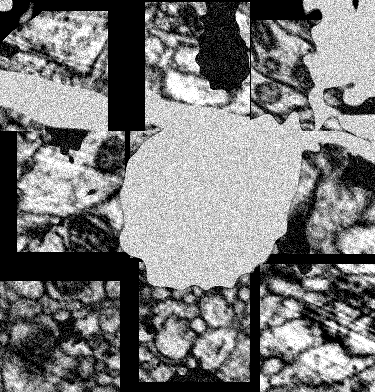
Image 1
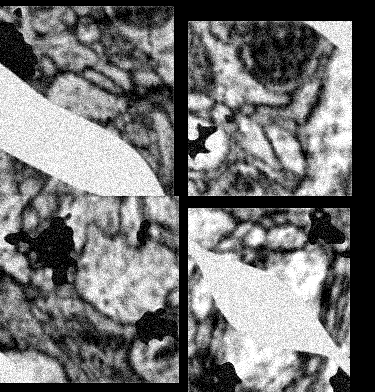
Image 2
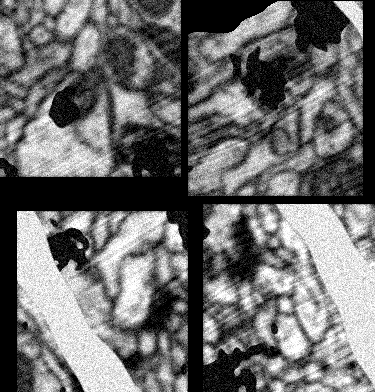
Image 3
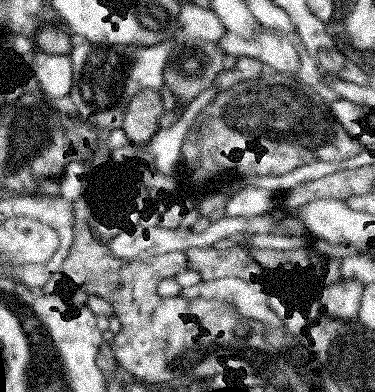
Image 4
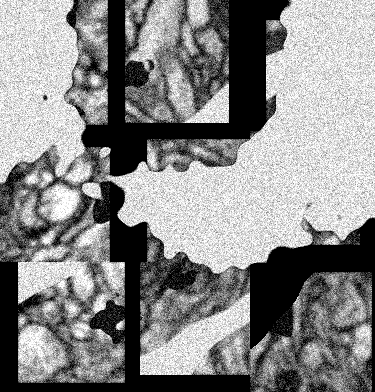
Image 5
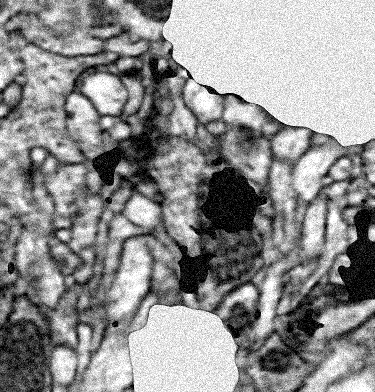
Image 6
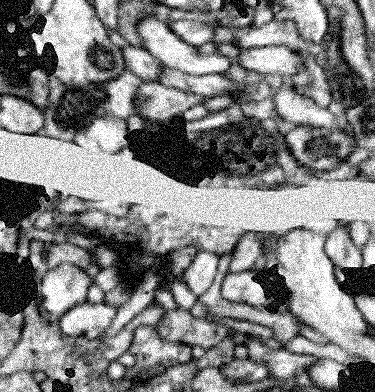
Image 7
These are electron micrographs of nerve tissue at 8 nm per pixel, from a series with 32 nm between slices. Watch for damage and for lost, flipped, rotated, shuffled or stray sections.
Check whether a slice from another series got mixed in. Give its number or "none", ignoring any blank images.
2

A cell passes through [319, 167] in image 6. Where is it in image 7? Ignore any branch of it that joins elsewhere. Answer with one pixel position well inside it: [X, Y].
[175, 55]

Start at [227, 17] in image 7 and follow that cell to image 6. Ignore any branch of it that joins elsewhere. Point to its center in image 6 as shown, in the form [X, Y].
[357, 194]

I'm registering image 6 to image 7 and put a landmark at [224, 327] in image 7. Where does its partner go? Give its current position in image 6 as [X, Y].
[92, 254]

